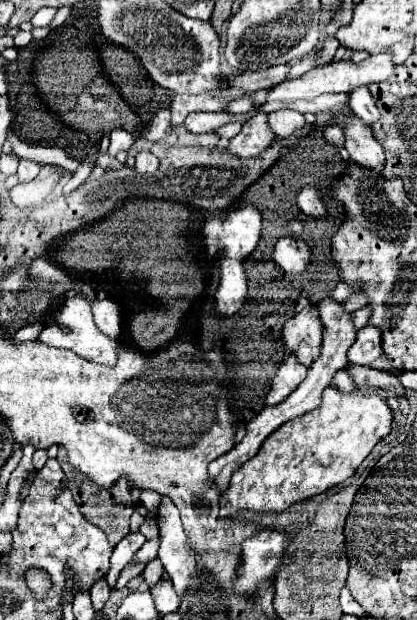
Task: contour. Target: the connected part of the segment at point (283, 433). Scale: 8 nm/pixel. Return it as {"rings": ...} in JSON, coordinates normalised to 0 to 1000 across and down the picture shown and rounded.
{"rings":[[[784,626],[765,658],[664,690],[621,729],[559,765],[549,787],[530,797],[525,832],[564,835],[578,823],[679,826],[712,810],[775,797],[842,771],[894,719],[933,697],[938,661],[904,629],[818,635]]]}

